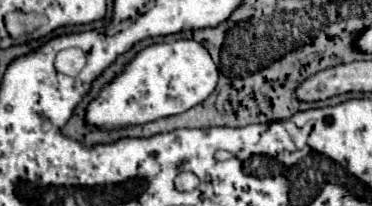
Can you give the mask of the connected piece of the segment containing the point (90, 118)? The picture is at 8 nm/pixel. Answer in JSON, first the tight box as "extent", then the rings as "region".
{"extent":[85,40,218,130],"region":[[[196,40],[158,42],[140,50],[120,74],[108,82],[98,98],[88,104],[85,121],[100,129],[114,130],[129,125],[143,125],[158,118],[182,114],[204,102],[218,84],[218,66],[208,50]]]}

